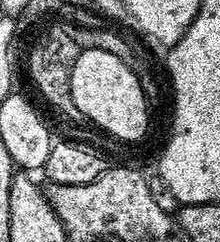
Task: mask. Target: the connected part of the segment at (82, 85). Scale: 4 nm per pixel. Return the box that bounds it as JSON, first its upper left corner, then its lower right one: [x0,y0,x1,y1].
[70,49,150,143]

